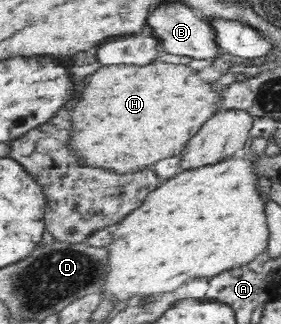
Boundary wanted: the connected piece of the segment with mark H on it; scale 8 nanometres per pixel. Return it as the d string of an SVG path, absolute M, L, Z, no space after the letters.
M154 62L146 66L133 64L102 65L88 78L80 94L80 102L72 112L74 146L86 158L89 166L104 167L117 174L129 174L151 168L162 158L176 158L183 153L184 144L200 132L223 109L223 91L204 82L198 71L184 64Z

